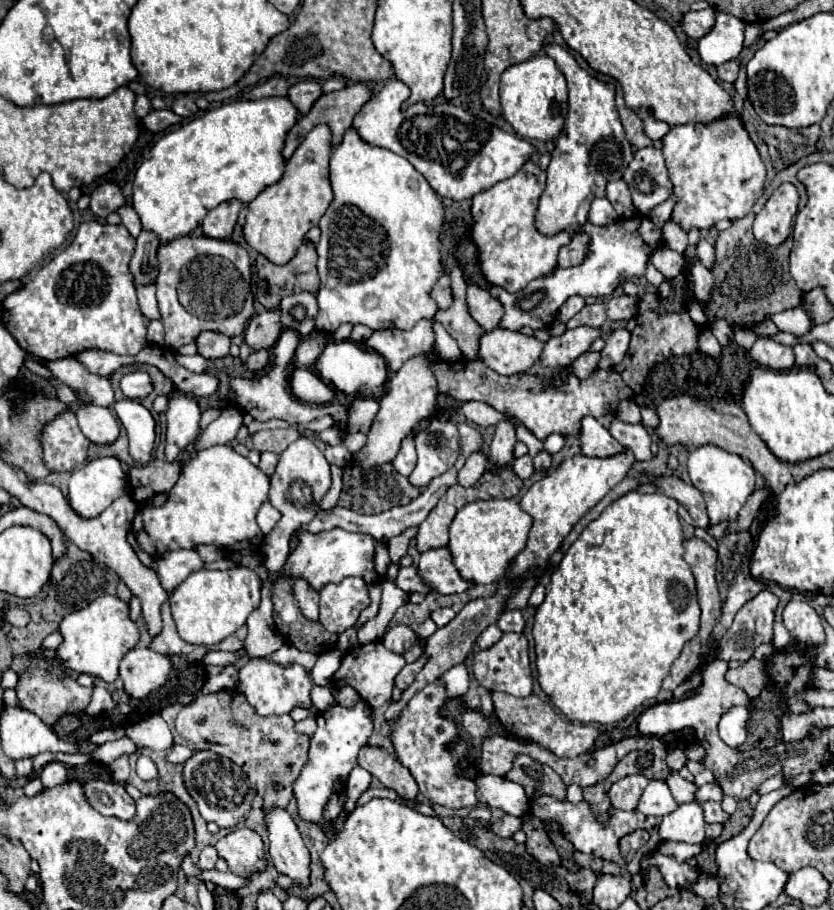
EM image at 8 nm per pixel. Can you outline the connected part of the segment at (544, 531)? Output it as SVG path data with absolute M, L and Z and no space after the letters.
M626 450L624 454L616 454L612 458L574 456L564 460L548 476L532 484L530 490L522 496L520 508L532 516L534 524L530 528L526 548L508 566L508 578L512 582L522 580L532 568L546 564L548 558L560 548L564 536L568 536L568 532L574 528L576 520L580 520L580 516L584 516L590 508L594 508L618 482L622 482L634 462L636 460L630 450Z

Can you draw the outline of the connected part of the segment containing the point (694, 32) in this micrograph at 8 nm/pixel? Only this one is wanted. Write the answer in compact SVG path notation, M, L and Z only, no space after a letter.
M706 8L700 12L686 12L682 16L682 30L690 38L698 40L712 30L712 22L714 22L714 10L712 8Z

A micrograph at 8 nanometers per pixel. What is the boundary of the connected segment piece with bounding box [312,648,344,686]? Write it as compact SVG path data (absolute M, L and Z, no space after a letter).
M334 648L332 652L326 652L320 656L320 660L316 662L316 666L312 668L312 678L316 684L320 686L332 686L332 676L340 666L340 658L344 652L340 652L338 648Z

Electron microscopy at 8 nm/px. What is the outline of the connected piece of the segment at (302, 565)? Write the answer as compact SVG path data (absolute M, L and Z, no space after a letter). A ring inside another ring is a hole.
M340 528L310 534L300 532L296 548L290 552L288 560L284 562L282 574L288 578L304 578L310 588L320 590L328 582L340 582L346 576L362 576L368 584L376 580L384 580L386 566L390 562L388 550L380 540L374 540L368 534L354 534ZM376 542L378 542L378 574L376 574Z

